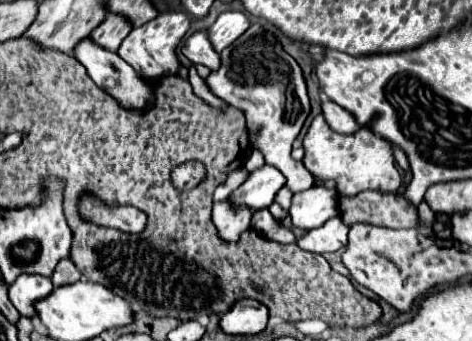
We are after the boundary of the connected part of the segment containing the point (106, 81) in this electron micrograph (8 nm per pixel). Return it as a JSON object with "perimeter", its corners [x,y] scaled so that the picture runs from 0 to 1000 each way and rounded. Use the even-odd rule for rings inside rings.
{"perimeter":[[[178,109],[161,138],[157,138],[157,167],[182,196],[186,220],[195,226],[195,238],[216,255],[225,273],[233,273],[242,290],[254,296],[258,314],[275,314],[275,320],[314,320],[322,302],[322,261],[314,255],[314,243],[242,150],[229,150],[220,138],[212,138],[199,114]]]}

